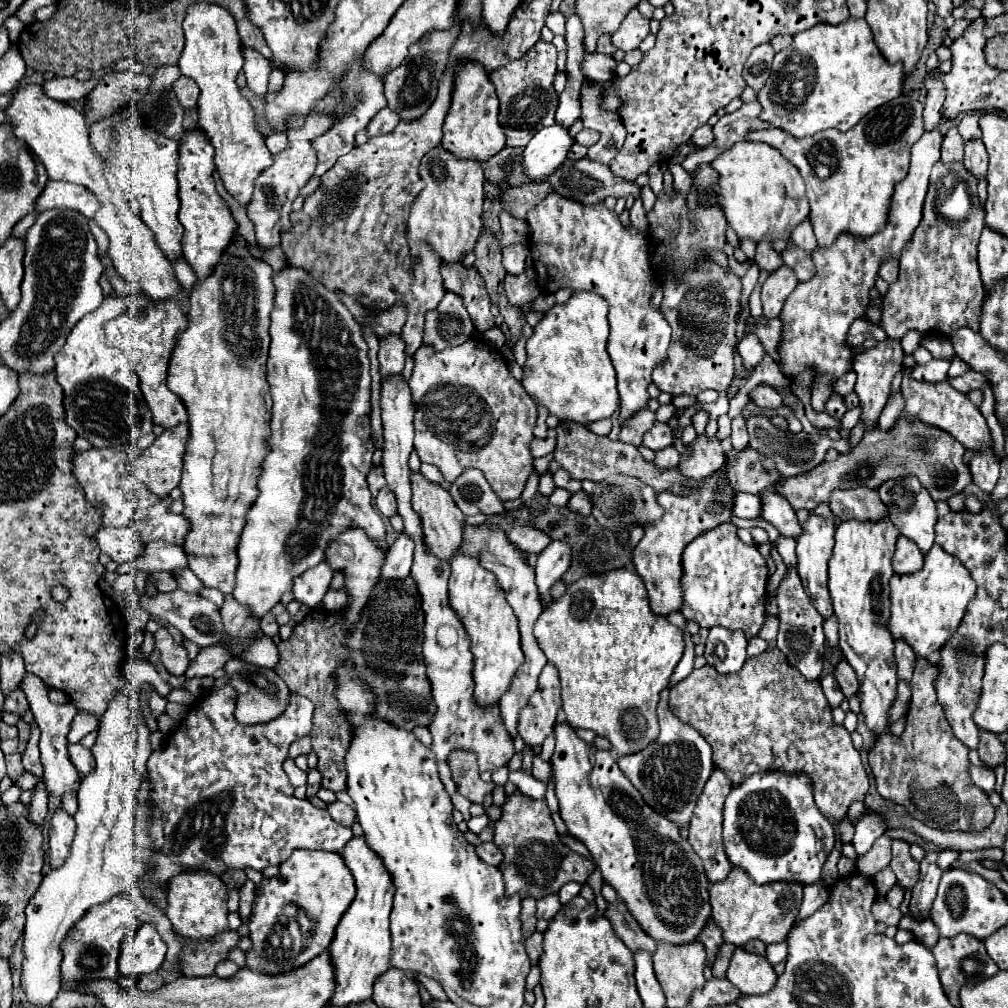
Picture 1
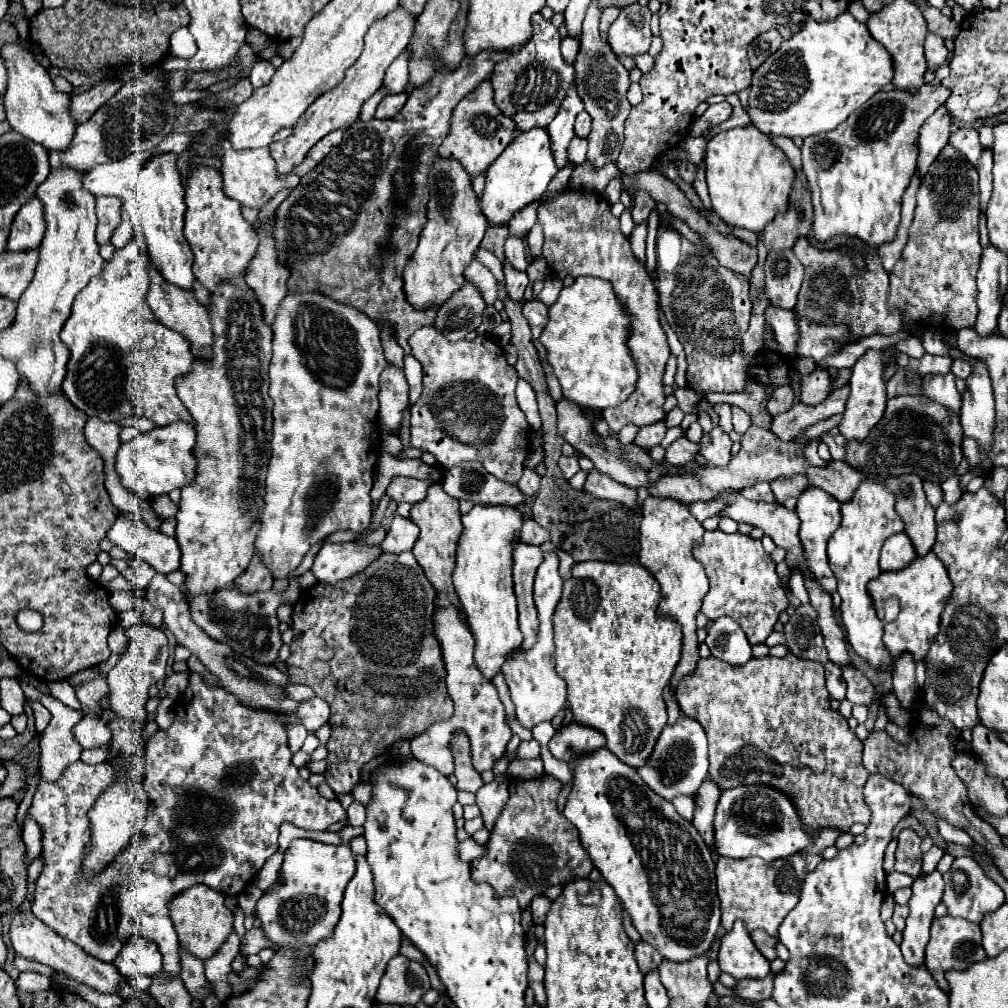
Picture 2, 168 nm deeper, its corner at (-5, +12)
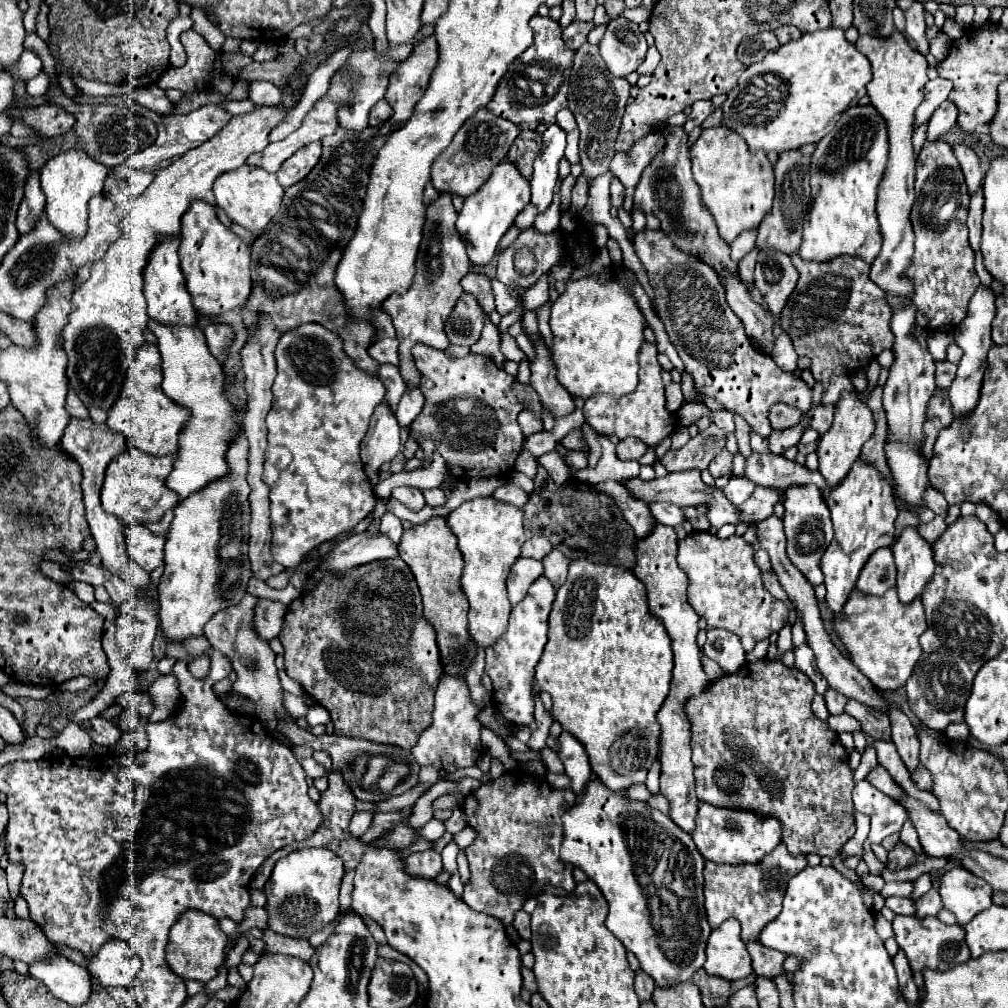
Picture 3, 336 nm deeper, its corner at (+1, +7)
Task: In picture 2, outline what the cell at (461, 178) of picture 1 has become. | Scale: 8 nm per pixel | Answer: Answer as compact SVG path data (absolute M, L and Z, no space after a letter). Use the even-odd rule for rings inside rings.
M436 158L430 168L428 182L428 222L420 234L416 252L408 260L402 274L404 294L414 310L428 310L434 306L440 308L452 296L452 292L464 286L464 268L474 258L486 232L486 220L480 212L478 198L472 192L472 180L460 162Z

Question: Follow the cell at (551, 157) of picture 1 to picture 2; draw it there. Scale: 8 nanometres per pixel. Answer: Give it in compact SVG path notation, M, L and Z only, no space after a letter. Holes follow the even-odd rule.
M532 128L528 132L518 134L512 144L496 158L496 164L488 168L484 194L480 198L480 212L484 214L488 224L506 226L510 218L528 206L530 202L538 202L544 196L548 182L556 174L556 162L550 150L550 136L544 128Z

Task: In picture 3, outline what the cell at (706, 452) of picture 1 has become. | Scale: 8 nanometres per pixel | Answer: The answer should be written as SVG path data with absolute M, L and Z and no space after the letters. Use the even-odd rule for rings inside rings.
M722 449L712 461L710 461L710 473L712 477L722 477L722 475L732 475L732 453L728 449Z

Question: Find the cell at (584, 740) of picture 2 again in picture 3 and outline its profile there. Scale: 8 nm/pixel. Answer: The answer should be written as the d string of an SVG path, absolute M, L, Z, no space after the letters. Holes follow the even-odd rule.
M562 731L562 735L556 741L558 741L556 753L566 769L566 775L570 777L570 787L574 789L576 795L580 795L592 775L588 753L586 753L584 745L568 731Z

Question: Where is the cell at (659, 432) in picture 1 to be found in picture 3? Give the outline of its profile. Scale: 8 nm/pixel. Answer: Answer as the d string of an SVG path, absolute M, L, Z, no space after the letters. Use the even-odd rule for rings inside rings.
M626 437L616 445L616 453L620 459L640 459L646 451L648 451L648 445L634 437Z

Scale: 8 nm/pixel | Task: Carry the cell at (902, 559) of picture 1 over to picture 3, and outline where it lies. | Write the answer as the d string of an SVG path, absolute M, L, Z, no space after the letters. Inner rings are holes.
M882 547L870 555L868 563L864 565L860 573L856 589L860 589L862 593L882 595L894 585L896 585L896 565L892 557L892 549Z

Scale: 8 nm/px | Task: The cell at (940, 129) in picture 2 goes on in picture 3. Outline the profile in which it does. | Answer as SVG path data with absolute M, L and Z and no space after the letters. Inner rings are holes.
M946 99L946 101L934 111L934 115L932 115L930 121L928 121L928 131L926 131L928 141L932 143L932 141L938 141L942 135L946 135L946 133L956 125L956 115L958 115L956 105Z

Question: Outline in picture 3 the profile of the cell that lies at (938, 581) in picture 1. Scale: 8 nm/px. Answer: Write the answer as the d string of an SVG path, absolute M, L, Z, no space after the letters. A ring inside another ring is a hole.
M896 587L884 595L866 595L854 589L844 605L844 615L844 619L836 617L836 633L850 651L852 663L882 691L902 687L922 655L920 635L928 629L922 599L904 605L898 599Z

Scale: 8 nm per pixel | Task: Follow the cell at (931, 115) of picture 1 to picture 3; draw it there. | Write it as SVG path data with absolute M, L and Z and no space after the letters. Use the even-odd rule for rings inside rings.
M920 3L912 5L906 11L906 33L916 41L918 51L922 55L930 53L930 41L926 37L926 21L924 21L924 7Z

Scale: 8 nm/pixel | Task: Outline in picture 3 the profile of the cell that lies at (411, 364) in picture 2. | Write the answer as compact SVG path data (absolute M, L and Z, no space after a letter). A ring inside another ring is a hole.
M412 387L406 391L406 395L400 399L398 403L398 409L396 409L396 417L398 417L398 423L400 427L406 427L410 425L416 415L422 411L422 405L424 405L424 395L418 387Z

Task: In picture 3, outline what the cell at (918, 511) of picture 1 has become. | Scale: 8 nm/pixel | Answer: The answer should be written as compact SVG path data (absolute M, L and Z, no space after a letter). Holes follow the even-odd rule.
M906 527L892 545L892 553L898 569L898 597L910 603L922 593L926 581L930 581L934 573L932 547L916 527Z

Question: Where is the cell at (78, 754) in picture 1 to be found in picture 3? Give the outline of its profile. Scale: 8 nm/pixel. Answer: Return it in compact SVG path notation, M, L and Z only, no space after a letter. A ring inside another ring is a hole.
M94 717L86 723L82 723L80 727L90 735L92 743L96 743L96 745L114 745L120 737L120 729L104 717Z

